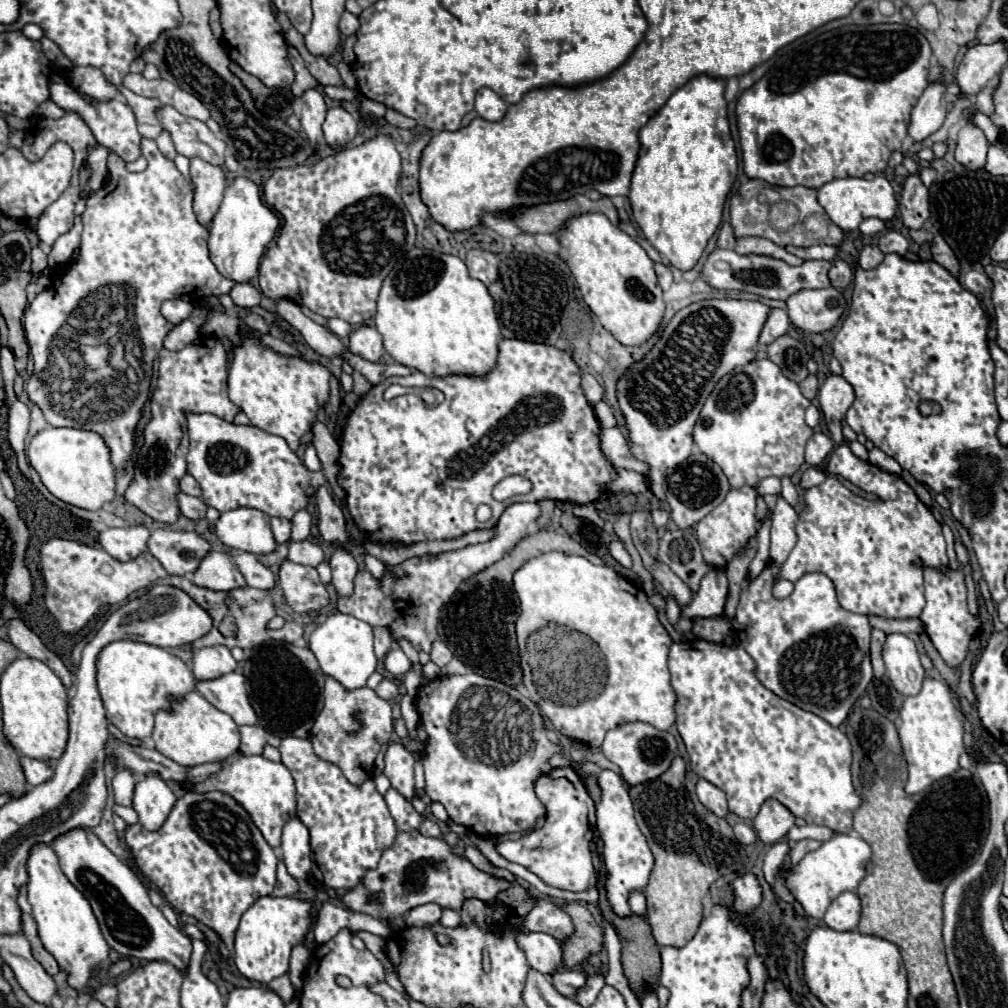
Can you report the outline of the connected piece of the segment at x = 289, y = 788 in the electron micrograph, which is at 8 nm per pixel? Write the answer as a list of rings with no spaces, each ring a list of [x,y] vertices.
[[[234,753],[232,757],[222,761],[222,771],[212,775],[210,779],[206,779],[204,783],[198,785],[190,785],[186,783],[186,789],[194,789],[194,791],[224,791],[228,795],[232,795],[250,815],[252,821],[256,823],[256,827],[262,831],[264,839],[270,843],[270,847],[280,847],[280,837],[282,837],[282,829],[284,823],[292,817],[296,817],[296,787],[294,787],[294,779],[290,775],[290,771],[282,765],[282,763],[274,763],[268,761],[260,755],[240,755]]]

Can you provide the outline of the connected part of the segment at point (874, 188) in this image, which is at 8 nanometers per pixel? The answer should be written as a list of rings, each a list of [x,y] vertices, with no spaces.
[[[876,175],[872,181],[862,179],[862,177],[848,177],[848,179],[834,179],[830,183],[824,183],[818,189],[818,201],[824,207],[826,215],[844,231],[858,229],[858,225],[868,217],[876,217],[880,221],[890,221],[898,209],[894,189],[892,189],[890,181],[882,175]]]

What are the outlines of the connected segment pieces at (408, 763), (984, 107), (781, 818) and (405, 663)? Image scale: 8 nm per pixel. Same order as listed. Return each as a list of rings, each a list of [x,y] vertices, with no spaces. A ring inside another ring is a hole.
[[[388,743],[386,755],[384,755],[384,775],[390,779],[392,787],[396,787],[406,799],[412,799],[416,787],[414,787],[414,757],[402,743]]]
[[[990,83],[986,85],[978,95],[976,95],[976,109],[988,117],[992,117],[994,113],[994,101],[992,101],[992,93],[998,87],[998,83]]]
[[[766,799],[760,807],[760,813],[754,817],[754,829],[764,843],[772,845],[784,839],[794,821],[796,817],[788,811],[788,807],[776,799]]]
[[[394,647],[392,651],[388,651],[388,655],[386,655],[386,659],[384,659],[384,667],[386,667],[394,677],[404,677],[404,675],[410,671],[412,663],[410,663],[410,659],[404,655],[404,651],[402,651],[400,647]]]

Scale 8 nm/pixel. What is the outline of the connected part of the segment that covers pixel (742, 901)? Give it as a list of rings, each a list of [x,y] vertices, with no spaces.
[[[742,875],[732,885],[734,885],[734,895],[736,895],[732,913],[740,913],[740,915],[750,913],[762,899],[762,889],[760,889],[758,879],[754,875]]]

